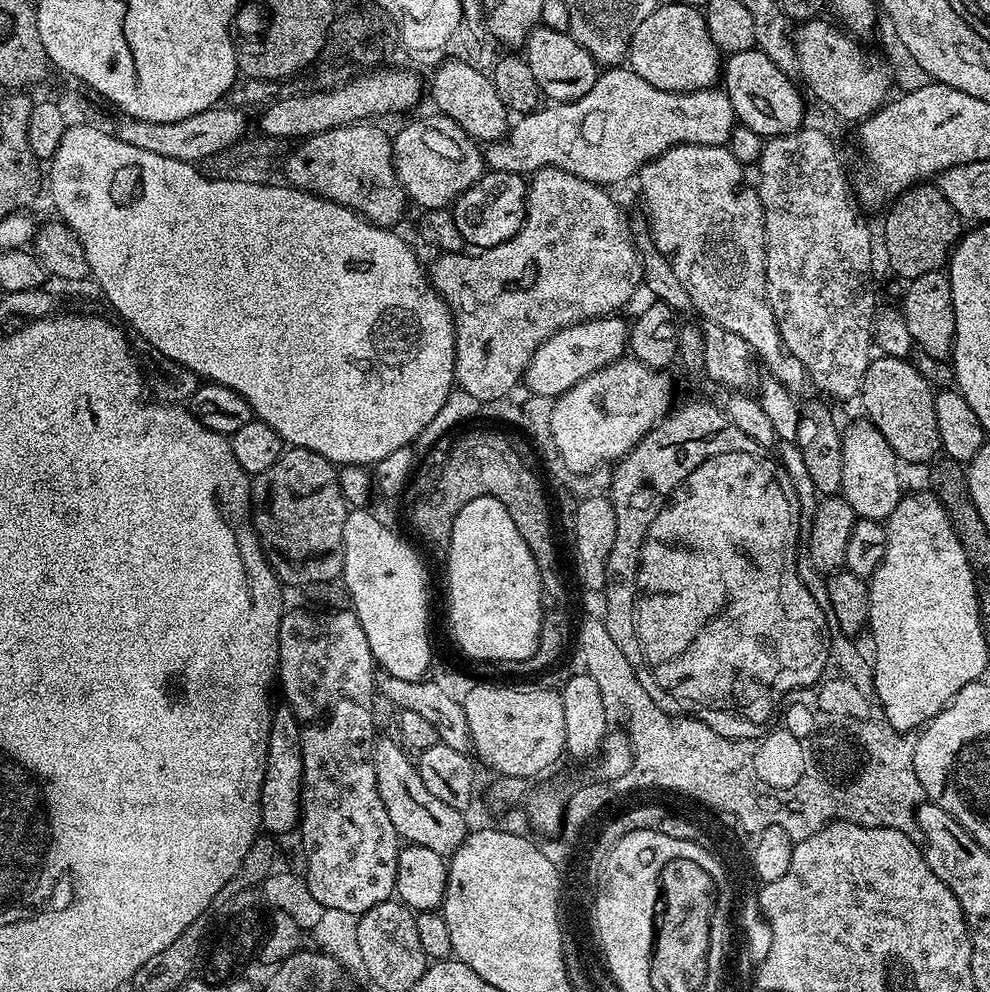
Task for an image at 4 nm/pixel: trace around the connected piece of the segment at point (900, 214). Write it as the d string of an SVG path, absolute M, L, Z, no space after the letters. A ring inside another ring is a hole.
M932 182L907 188L891 204L892 209L884 220L884 252L888 255L889 266L904 282L941 271L962 235L962 221L954 206L946 202L939 187Z

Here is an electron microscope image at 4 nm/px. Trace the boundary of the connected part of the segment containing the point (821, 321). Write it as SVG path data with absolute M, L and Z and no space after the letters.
M802 126L796 132L785 136L773 136L765 139L764 149L760 155L759 163L762 170L762 184L758 189L760 193L760 205L764 211L764 245L766 246L766 294L768 305L776 314L776 325L780 331L780 341L784 343L784 349L798 362L802 362L807 379L812 380L820 388L825 388L836 400L848 400L859 397L860 387L864 381L864 374L870 363L868 356L868 343L874 340L874 317L877 315L876 296L872 293L872 232L868 229L866 221L860 217L861 209L850 191L850 180L844 177L844 168L836 157L836 144L820 128L808 128Z

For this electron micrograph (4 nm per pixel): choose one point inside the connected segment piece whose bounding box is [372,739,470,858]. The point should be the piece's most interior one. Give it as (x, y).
(419, 817)

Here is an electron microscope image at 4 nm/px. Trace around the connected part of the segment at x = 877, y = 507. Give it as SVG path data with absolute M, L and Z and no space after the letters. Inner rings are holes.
M859 418L840 437L842 450L842 482L840 492L846 503L855 510L862 520L887 521L898 506L902 489L900 489L900 468L896 451L882 438L882 434L867 418Z

